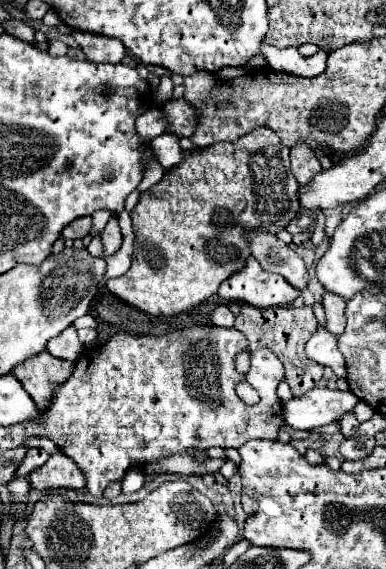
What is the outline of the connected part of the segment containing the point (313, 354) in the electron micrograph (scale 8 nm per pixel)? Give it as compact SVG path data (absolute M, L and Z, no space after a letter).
M318 327L318 331L306 343L306 355L314 363L330 367L336 377L346 377L344 357L338 351L336 339L332 339L332 335L326 331L326 327Z

